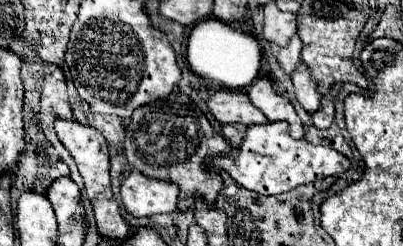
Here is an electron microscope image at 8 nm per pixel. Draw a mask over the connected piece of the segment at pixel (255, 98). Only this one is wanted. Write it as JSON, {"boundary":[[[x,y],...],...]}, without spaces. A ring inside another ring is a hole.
{"boundary":[[[268,78],[254,80],[248,86],[246,94],[248,94],[250,102],[258,110],[262,110],[268,120],[286,120],[290,124],[290,136],[302,138],[302,122],[300,122],[298,114],[294,112],[292,102],[286,96],[276,94],[272,88],[272,82]]]}

